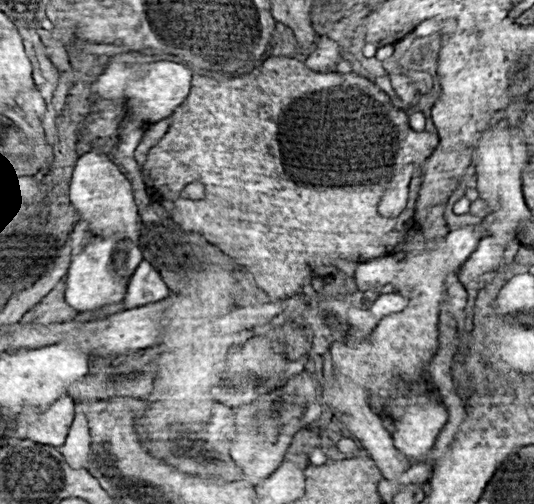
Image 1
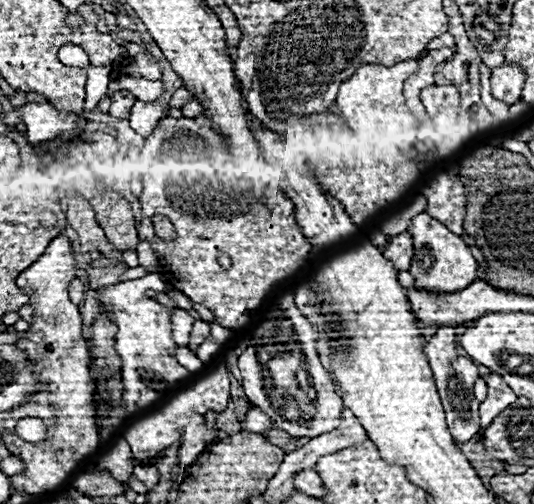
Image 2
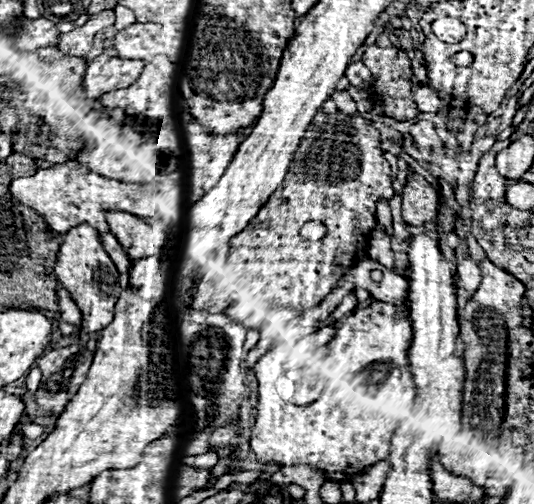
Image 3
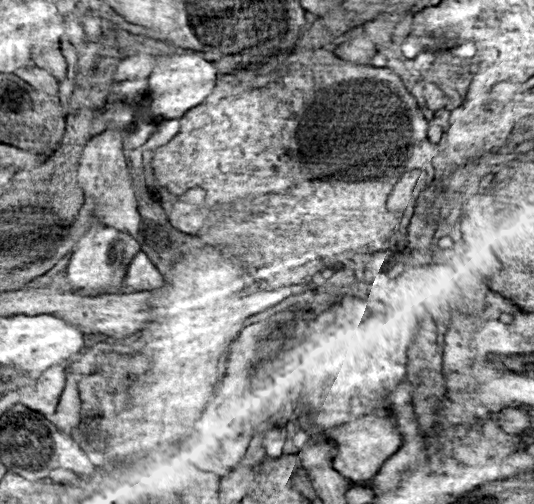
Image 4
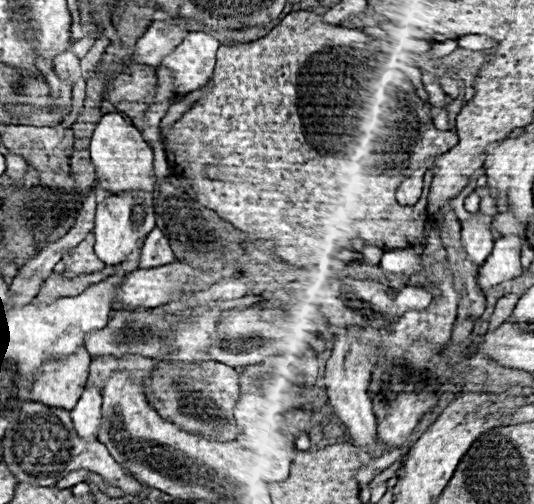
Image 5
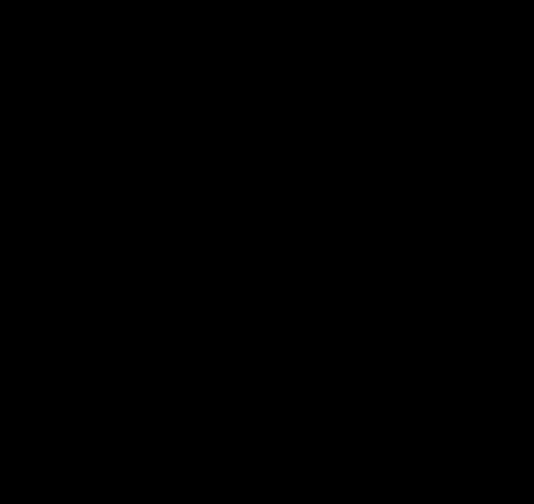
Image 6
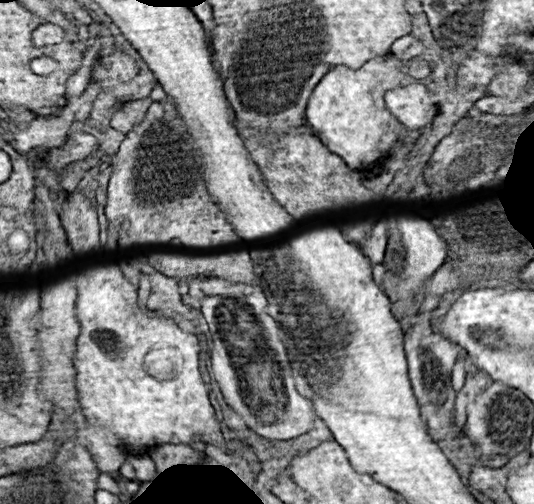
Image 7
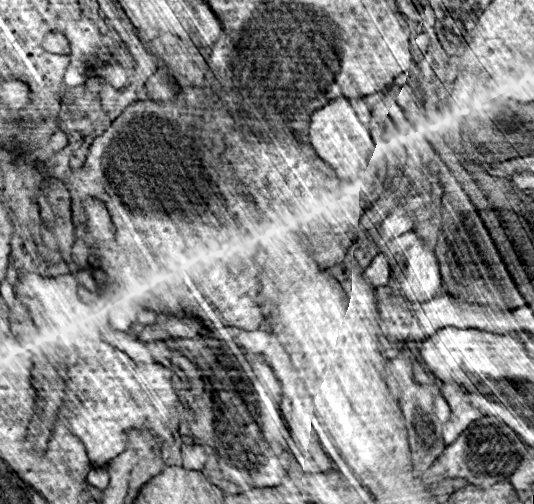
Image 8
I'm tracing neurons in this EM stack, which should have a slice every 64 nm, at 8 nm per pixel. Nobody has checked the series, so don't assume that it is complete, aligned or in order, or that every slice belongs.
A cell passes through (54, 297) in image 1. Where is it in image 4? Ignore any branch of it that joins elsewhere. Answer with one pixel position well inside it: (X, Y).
(58, 283)

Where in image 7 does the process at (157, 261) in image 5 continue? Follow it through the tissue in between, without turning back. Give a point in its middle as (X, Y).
(375, 247)

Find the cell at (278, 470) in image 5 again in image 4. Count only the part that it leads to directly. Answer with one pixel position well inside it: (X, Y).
(232, 490)

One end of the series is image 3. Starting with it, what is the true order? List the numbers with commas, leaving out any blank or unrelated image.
3, 7, 2, 8, 4, 1, 5

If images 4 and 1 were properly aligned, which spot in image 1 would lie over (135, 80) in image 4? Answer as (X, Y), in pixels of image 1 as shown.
(110, 96)

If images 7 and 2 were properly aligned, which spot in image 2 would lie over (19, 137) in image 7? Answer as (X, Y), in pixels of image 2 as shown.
(32, 128)

